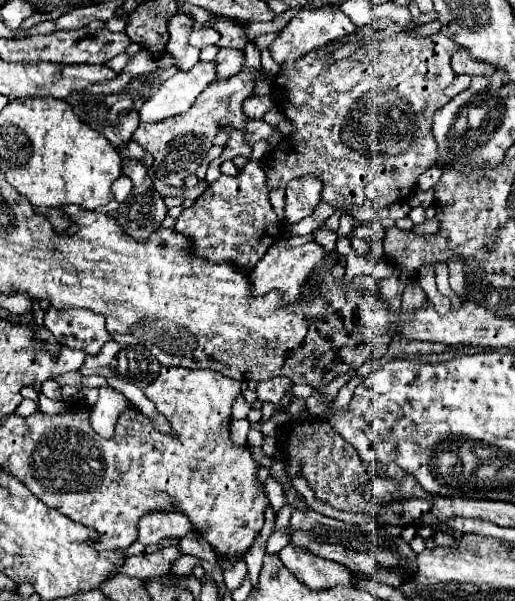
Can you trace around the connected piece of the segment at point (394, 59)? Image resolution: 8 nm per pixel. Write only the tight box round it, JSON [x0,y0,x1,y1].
[262,23,458,209]

